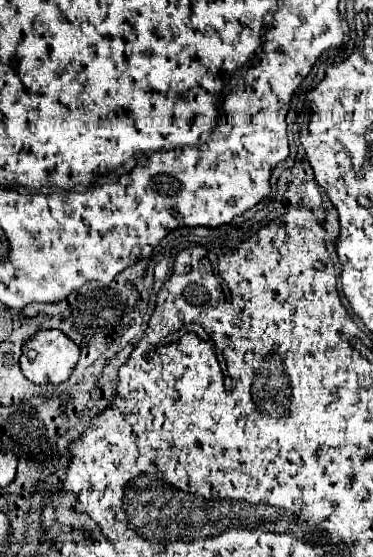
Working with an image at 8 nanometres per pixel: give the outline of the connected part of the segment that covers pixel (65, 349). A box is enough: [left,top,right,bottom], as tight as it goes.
[19,330,79,384]

